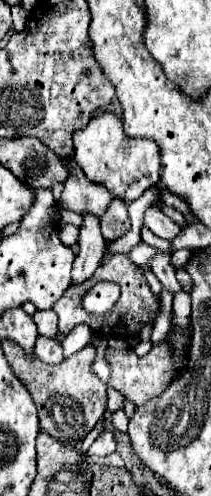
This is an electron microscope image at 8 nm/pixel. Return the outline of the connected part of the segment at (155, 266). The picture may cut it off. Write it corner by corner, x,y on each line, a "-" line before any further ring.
156,254
156,256
152,258
152,272
154,272
156,278
162,282
164,290
170,290
172,294
178,292
178,290
182,290
182,286
178,284
178,280
176,280
176,276
174,276
176,268
174,268
172,262
170,262
170,254

